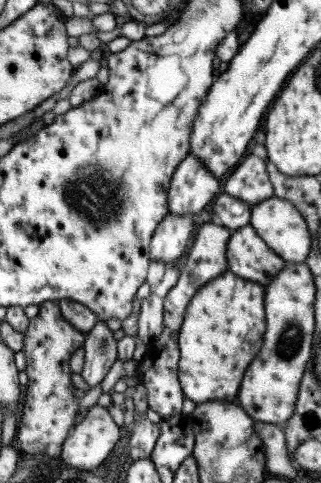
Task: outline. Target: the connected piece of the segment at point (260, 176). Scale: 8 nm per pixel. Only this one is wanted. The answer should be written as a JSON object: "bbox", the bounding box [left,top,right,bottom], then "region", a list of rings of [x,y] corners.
{"bbox":[223,154,274,205],"region":[[[246,154],[234,169],[223,184],[223,193],[250,205],[274,196],[265,162],[261,158]]]}

